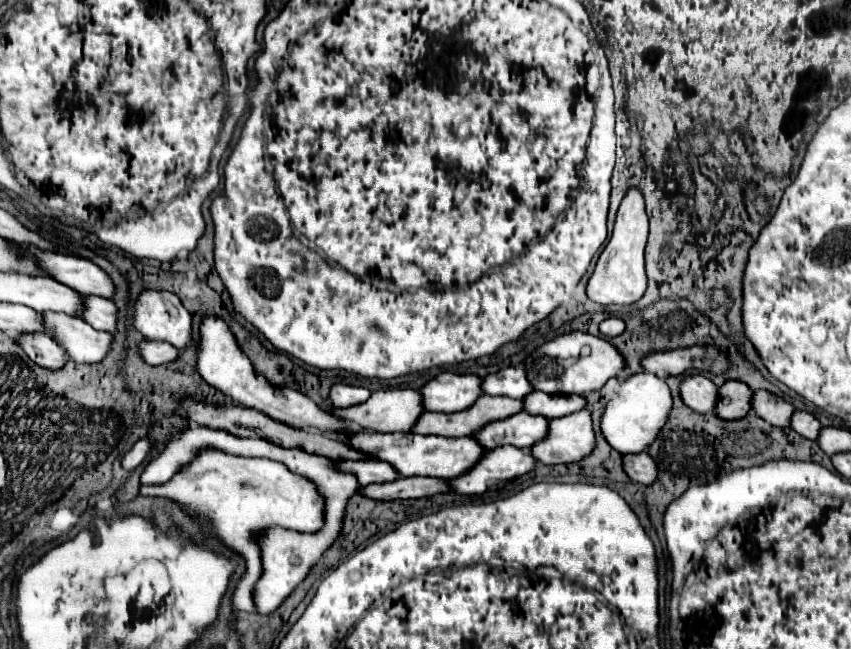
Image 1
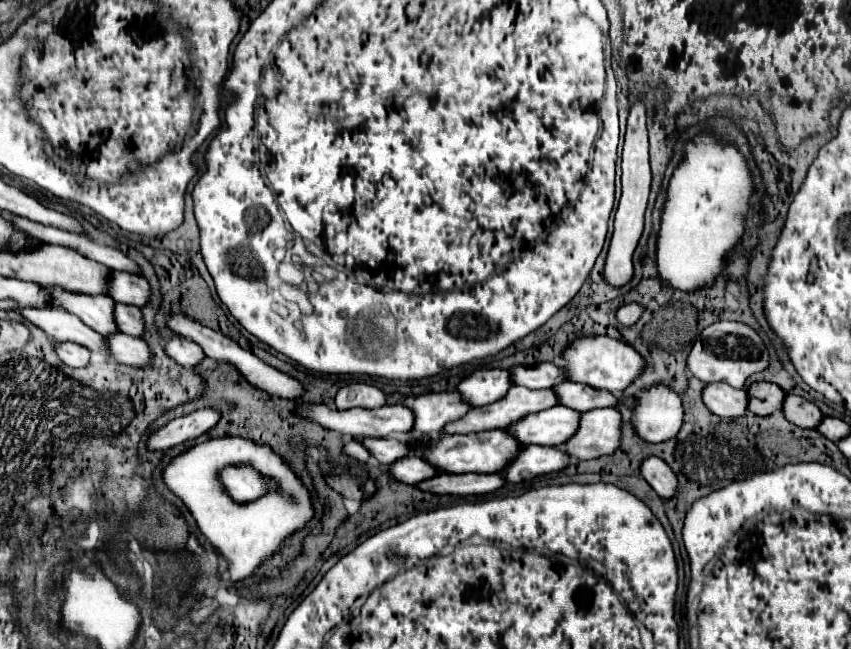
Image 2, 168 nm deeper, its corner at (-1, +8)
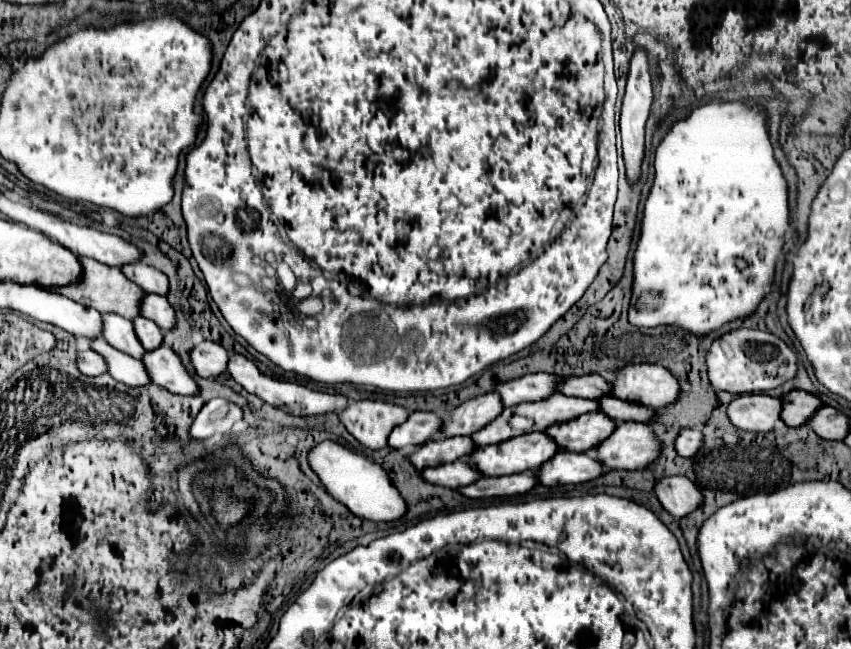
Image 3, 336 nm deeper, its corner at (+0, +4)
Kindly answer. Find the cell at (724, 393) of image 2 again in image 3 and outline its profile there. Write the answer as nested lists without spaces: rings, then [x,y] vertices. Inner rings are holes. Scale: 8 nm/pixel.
[[[742,394],[728,404],[726,414],[740,430],[768,432],[780,420],[780,400],[764,394]]]

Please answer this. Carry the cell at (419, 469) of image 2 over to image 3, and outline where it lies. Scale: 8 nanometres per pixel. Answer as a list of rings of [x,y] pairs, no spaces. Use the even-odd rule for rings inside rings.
[[[456,460],[450,464],[440,464],[438,468],[424,468],[422,478],[428,480],[428,484],[434,486],[446,486],[446,488],[460,488],[468,486],[474,480],[480,478],[480,472],[476,472],[468,462]]]

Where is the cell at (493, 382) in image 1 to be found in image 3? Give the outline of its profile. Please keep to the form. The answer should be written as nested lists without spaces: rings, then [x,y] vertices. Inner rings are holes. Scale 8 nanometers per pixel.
[[[596,374],[566,376],[562,380],[562,384],[558,384],[556,390],[562,392],[564,396],[578,396],[578,398],[596,400],[598,396],[610,392],[610,384],[608,384],[608,380],[604,380],[602,376],[596,376]]]

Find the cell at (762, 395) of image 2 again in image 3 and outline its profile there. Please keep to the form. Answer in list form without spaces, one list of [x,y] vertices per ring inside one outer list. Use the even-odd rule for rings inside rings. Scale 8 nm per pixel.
[[[792,390],[784,394],[780,400],[782,400],[780,418],[786,426],[806,424],[806,420],[816,412],[816,408],[822,406],[822,402],[814,394],[808,394],[802,390]]]

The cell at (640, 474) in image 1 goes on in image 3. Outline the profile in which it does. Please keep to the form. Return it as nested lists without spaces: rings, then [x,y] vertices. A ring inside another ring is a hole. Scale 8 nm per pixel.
[[[664,476],[656,480],[654,492],[660,504],[674,516],[682,518],[702,504],[702,496],[698,496],[698,488],[684,476]]]

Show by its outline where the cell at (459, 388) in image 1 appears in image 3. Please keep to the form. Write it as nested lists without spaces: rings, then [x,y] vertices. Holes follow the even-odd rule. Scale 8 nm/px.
[[[526,374],[508,382],[498,382],[492,390],[498,392],[500,400],[504,406],[514,406],[514,404],[522,404],[522,402],[534,402],[534,400],[542,400],[550,394],[554,394],[554,386],[556,382],[562,380],[556,374]]]

